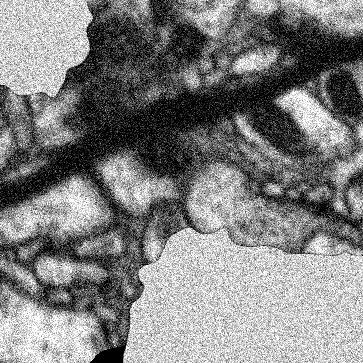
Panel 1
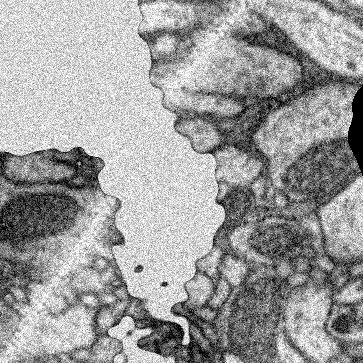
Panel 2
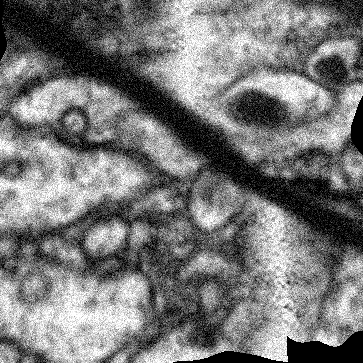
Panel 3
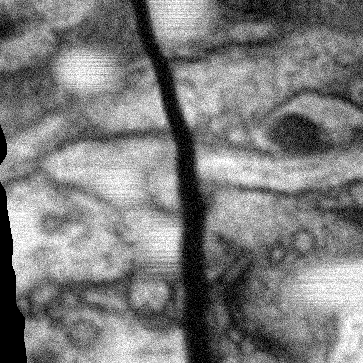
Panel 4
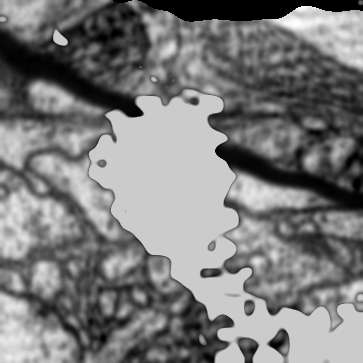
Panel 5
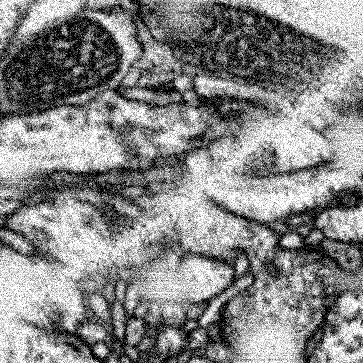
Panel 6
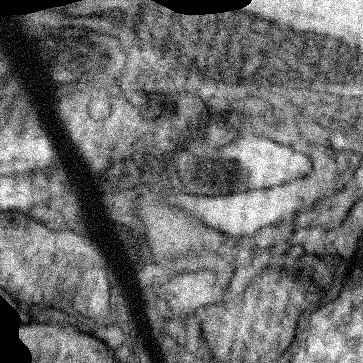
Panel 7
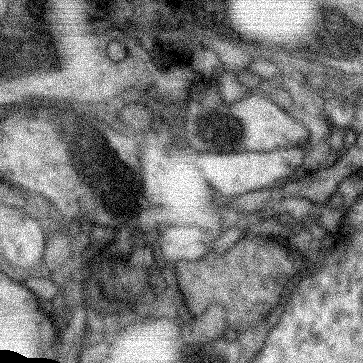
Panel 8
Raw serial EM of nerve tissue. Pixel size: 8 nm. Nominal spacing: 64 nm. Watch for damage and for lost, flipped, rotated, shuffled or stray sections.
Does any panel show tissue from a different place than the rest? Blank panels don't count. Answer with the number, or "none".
2

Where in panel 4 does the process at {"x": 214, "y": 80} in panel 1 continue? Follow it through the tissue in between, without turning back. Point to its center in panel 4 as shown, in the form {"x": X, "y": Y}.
{"x": 217, "y": 39}

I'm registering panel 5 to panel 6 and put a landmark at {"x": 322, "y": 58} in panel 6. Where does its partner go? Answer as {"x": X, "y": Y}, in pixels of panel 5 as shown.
{"x": 342, "y": 79}

